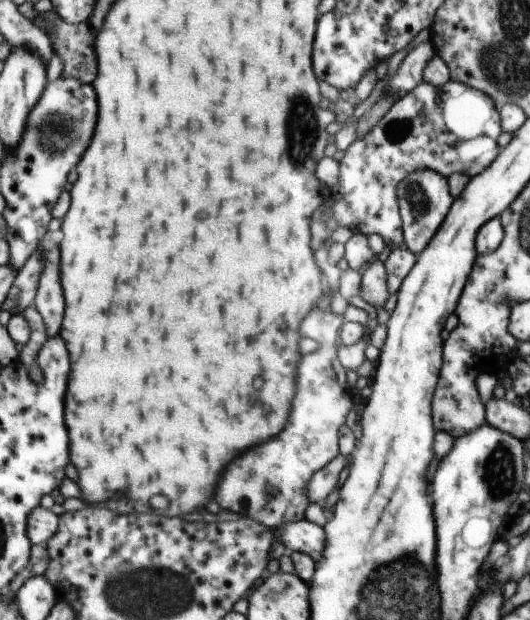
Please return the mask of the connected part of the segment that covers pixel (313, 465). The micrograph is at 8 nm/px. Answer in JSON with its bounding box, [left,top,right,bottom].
[214,308,364,530]

